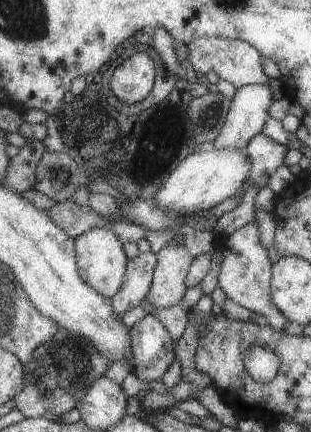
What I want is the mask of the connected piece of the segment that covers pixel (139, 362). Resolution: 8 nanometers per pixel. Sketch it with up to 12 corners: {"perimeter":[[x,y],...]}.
{"perimeter":[[153,313],[131,328],[134,374],[159,380],[176,358]]}

